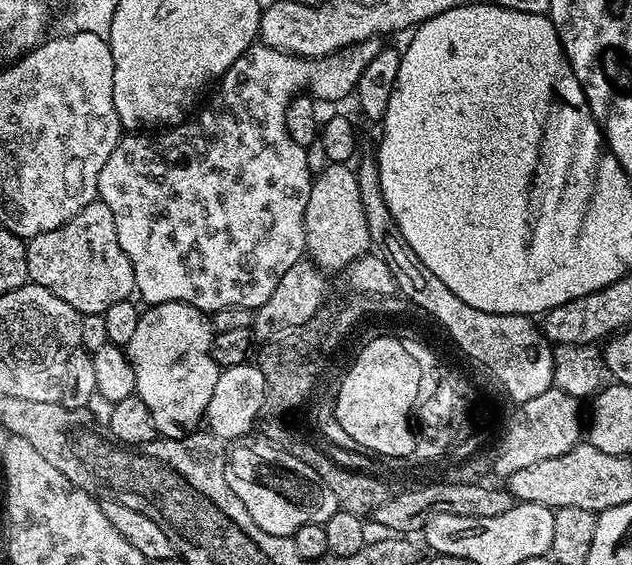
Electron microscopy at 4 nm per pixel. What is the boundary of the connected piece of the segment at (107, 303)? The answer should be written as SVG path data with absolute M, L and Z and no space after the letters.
M98 199L90 201L73 219L69 219L61 227L53 231L45 231L41 235L30 238L27 246L27 279L32 285L45 287L57 299L65 299L69 307L73 307L79 314L104 313L113 303L128 300L135 293L135 276L133 263L125 251L121 251L121 243L117 243L117 223L113 223L113 211L105 207L105 203Z

